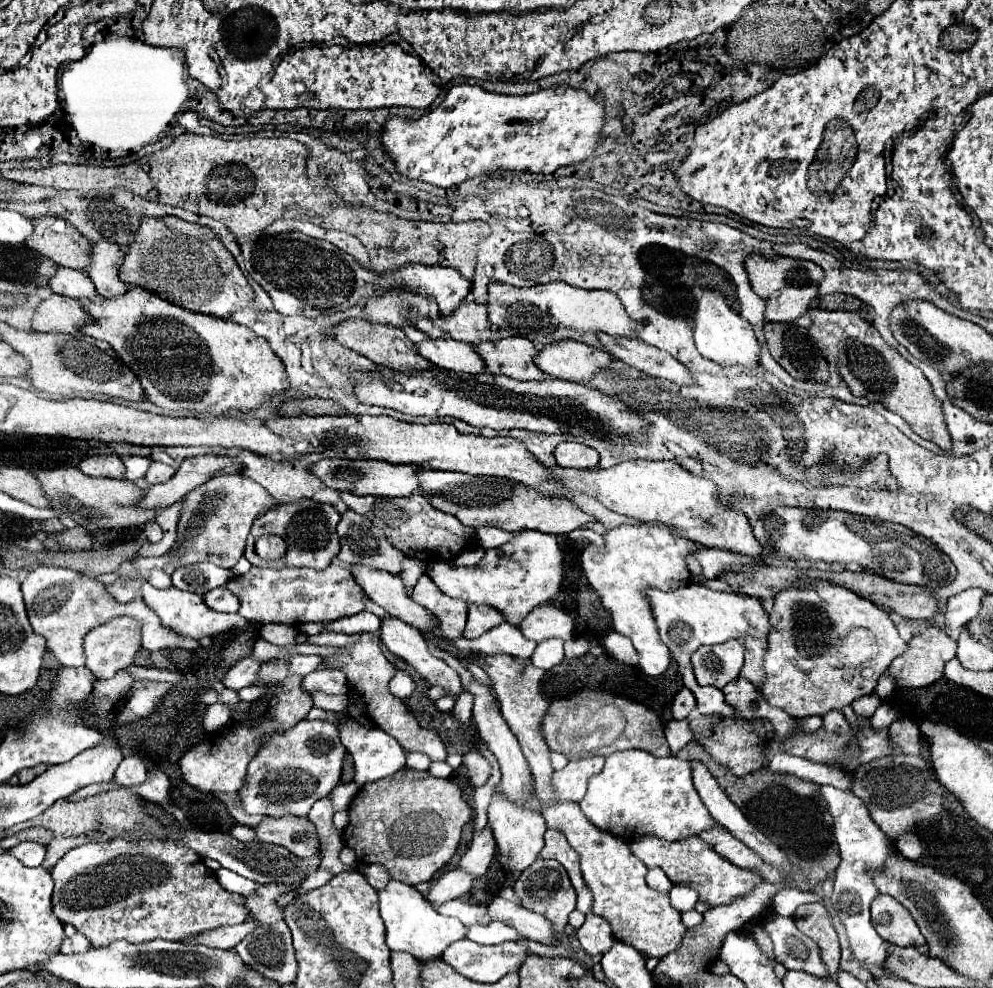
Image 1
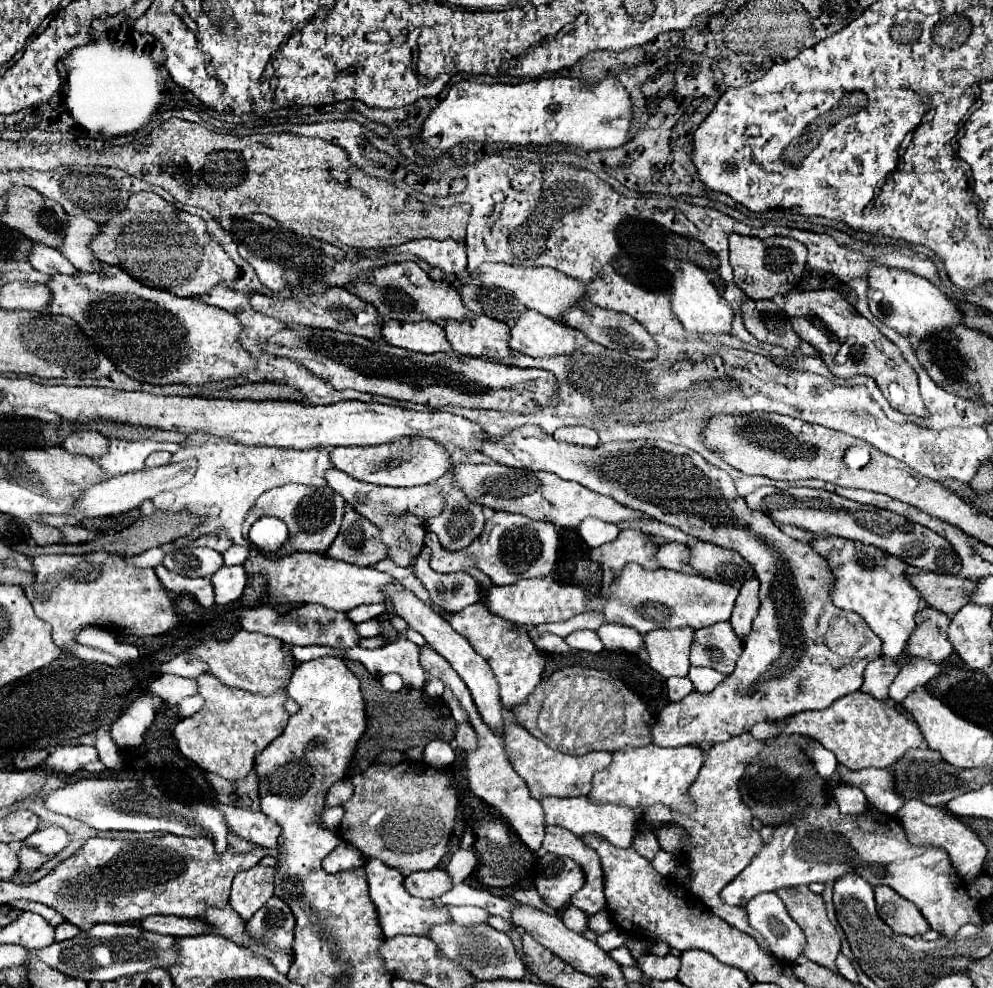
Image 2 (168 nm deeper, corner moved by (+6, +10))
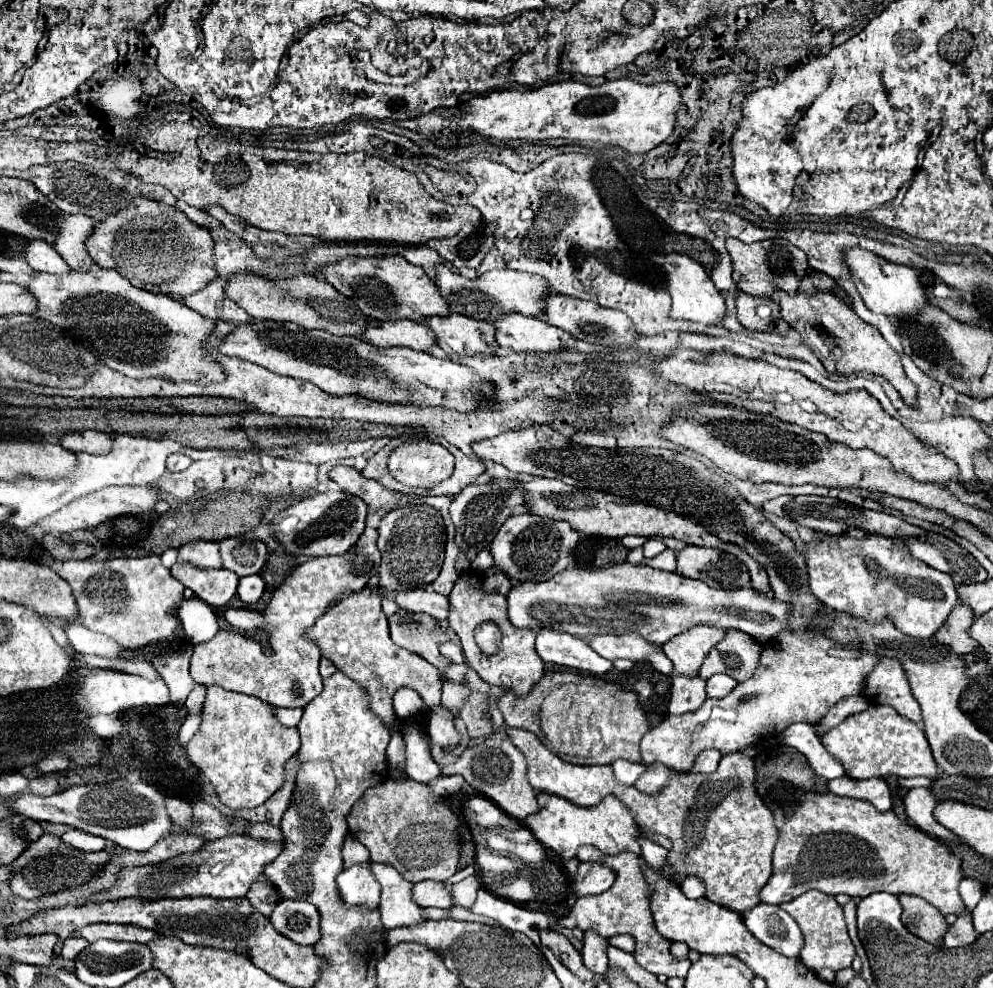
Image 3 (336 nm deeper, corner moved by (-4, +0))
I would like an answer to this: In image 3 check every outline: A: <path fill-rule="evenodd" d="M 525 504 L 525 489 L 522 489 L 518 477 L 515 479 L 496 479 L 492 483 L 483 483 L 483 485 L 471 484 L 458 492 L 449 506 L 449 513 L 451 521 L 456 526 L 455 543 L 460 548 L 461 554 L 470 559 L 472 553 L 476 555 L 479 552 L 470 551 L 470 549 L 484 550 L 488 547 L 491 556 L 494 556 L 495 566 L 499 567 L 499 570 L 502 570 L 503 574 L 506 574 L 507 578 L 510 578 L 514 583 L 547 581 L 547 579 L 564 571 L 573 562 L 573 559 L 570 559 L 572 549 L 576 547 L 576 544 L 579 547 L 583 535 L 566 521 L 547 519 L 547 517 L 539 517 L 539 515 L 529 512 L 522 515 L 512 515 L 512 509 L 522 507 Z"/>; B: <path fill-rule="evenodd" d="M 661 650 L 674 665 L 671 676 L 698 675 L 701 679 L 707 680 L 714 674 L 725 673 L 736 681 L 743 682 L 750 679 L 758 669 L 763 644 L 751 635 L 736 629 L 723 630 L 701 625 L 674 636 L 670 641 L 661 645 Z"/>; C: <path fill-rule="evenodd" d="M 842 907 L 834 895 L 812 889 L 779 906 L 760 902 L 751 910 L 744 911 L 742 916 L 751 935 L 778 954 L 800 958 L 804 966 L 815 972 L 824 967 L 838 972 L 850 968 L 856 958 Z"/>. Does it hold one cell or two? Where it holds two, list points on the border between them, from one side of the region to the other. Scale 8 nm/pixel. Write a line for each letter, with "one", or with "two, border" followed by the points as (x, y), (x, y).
A: two, border (511, 514), (499, 527), (491, 543), (487, 546)
B: two, border (727, 630), (703, 658), (697, 672), (698, 674)
C: two, border (779, 907), (795, 920), (801, 931), (803, 945), (799, 951), (799, 957)

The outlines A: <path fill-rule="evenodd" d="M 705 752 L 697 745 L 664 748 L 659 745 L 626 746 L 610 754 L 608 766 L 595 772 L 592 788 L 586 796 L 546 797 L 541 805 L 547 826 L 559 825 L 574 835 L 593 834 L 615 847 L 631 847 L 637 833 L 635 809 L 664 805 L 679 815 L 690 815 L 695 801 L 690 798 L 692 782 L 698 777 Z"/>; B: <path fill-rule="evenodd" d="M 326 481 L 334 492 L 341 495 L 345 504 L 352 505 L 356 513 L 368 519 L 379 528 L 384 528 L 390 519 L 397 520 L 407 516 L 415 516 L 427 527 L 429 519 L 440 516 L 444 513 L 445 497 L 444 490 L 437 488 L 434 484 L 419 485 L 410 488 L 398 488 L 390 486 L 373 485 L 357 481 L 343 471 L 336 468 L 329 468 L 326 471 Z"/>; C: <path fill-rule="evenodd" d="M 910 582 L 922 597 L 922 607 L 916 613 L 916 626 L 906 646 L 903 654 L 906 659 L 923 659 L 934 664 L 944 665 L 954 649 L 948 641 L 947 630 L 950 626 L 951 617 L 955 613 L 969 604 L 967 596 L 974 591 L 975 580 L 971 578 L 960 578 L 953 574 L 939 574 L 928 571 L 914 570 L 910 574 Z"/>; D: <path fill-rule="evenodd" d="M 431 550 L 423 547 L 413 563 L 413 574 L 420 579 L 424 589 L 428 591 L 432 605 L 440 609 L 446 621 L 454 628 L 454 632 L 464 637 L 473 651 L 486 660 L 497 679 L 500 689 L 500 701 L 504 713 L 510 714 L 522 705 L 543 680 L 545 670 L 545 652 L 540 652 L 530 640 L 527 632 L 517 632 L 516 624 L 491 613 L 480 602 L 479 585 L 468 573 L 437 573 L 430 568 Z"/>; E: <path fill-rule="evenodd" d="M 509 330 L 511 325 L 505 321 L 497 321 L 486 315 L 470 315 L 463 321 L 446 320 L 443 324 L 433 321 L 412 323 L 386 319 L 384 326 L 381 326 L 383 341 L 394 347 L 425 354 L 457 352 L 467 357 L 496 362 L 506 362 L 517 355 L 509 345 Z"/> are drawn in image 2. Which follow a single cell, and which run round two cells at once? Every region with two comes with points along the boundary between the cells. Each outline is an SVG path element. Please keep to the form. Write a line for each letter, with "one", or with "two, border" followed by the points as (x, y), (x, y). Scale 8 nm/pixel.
A: two, border (584, 796), (595, 803), (621, 804), (629, 806), (634, 810)
B: one
C: two, border (922, 606), (925, 605), (939, 609), (950, 618)
D: two, border (479, 601), (456, 612), (442, 612)
E: two, border (443, 324), (446, 340), (453, 351)

